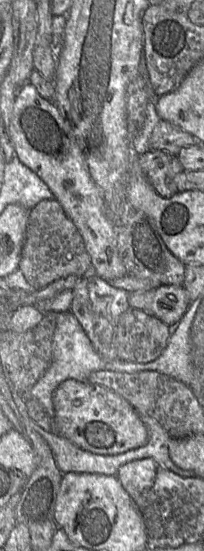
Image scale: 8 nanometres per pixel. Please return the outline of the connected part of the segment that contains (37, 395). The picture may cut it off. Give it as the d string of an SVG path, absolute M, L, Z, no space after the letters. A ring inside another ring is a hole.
M71 311L57 312L55 314L56 326L53 336L52 361L44 375L30 389L27 395L29 398L37 399L45 408L48 415L54 418L53 395L59 385L67 379L87 381L89 375L98 370L113 370L124 372L140 372L144 370L144 364L124 363L118 360L104 359L95 349L92 341L86 335L81 323Z

